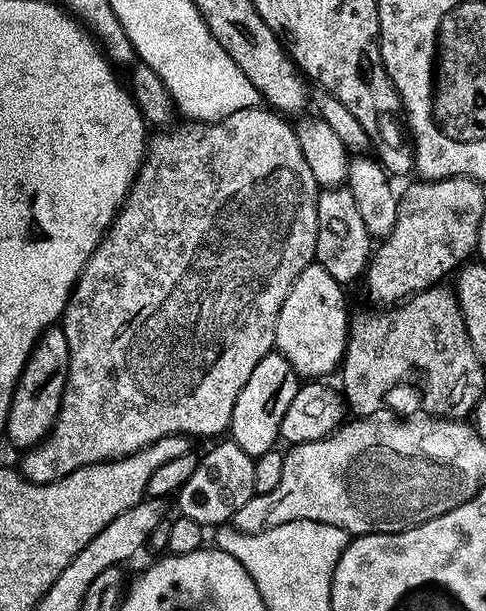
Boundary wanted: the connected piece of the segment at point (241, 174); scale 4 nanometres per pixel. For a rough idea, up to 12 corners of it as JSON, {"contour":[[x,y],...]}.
{"contour":[[266,107],[147,155],[18,471],[215,436],[314,261]]}

